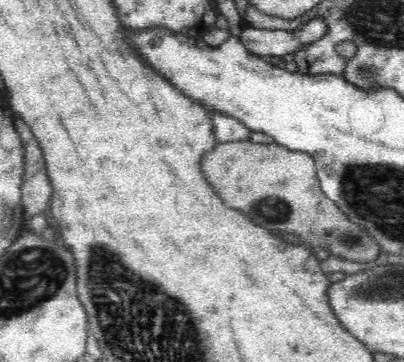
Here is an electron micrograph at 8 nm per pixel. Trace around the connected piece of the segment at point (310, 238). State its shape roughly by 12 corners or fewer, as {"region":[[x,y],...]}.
{"region":[[217,143],[225,205],[349,261],[382,249],[322,190],[312,155]]}

